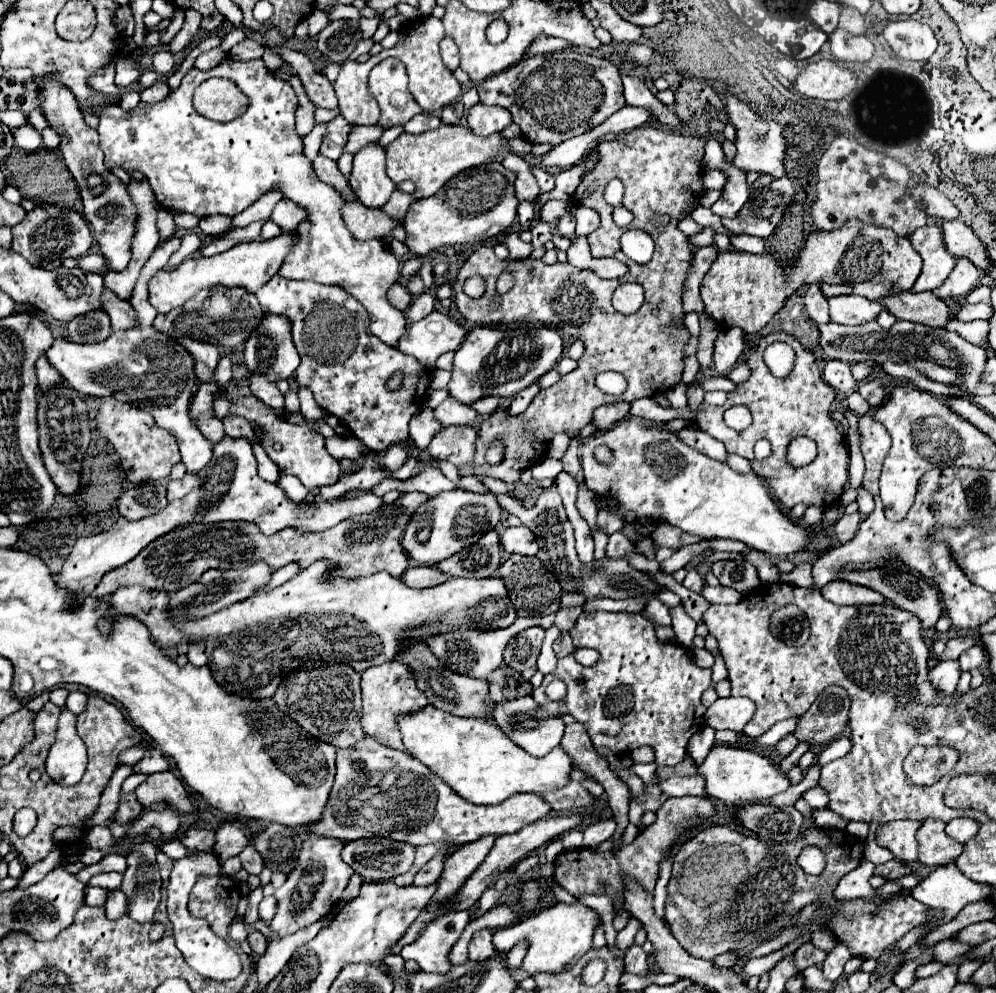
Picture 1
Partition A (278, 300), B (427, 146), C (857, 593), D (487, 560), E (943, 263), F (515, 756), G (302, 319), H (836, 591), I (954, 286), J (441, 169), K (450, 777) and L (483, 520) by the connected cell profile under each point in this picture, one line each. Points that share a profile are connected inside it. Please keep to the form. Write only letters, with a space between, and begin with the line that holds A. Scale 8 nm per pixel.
A G
B J
C H
D
E
F K
I
L

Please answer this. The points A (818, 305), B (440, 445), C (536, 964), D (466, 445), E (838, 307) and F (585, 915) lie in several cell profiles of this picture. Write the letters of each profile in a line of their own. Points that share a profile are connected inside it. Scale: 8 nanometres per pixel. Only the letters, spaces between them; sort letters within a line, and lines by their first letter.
A
B D
C F
E

